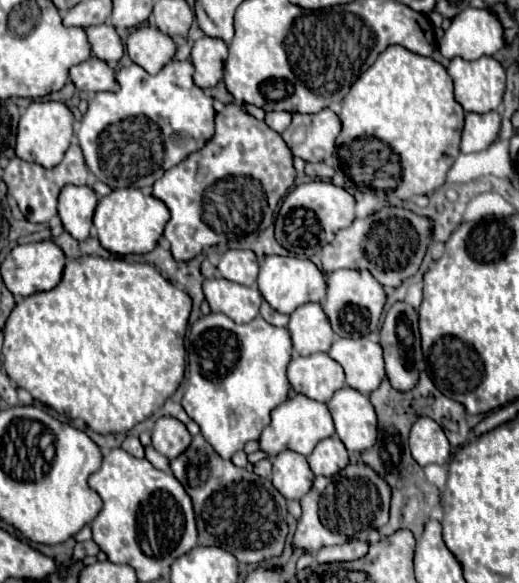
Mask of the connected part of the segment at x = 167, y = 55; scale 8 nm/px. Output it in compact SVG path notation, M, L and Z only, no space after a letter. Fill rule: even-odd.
M153 25L135 29L127 39L127 53L131 61L143 67L147 73L159 73L161 67L171 61L175 49L173 39Z

